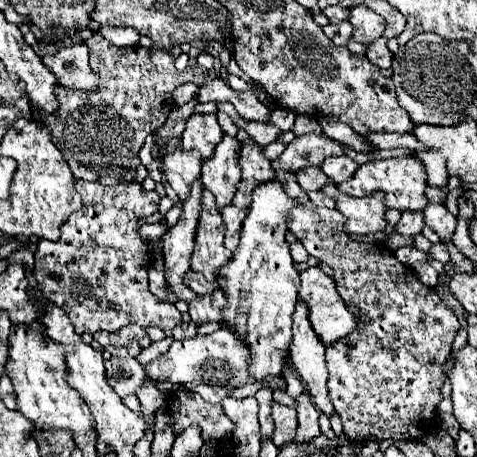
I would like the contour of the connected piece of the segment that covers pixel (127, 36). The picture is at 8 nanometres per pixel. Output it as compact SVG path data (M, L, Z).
M100 26L98 34L110 40L116 46L138 46L140 34L134 28L116 28L116 26Z

